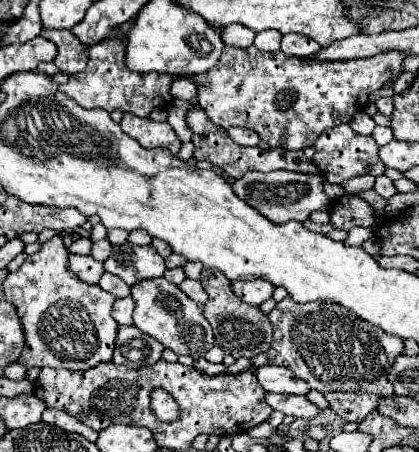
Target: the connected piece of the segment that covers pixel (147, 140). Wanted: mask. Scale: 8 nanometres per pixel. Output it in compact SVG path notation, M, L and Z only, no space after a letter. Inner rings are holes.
M128 112L124 114L120 126L144 148L168 148L172 154L180 150L180 140L168 122L154 122L150 118L138 118Z

